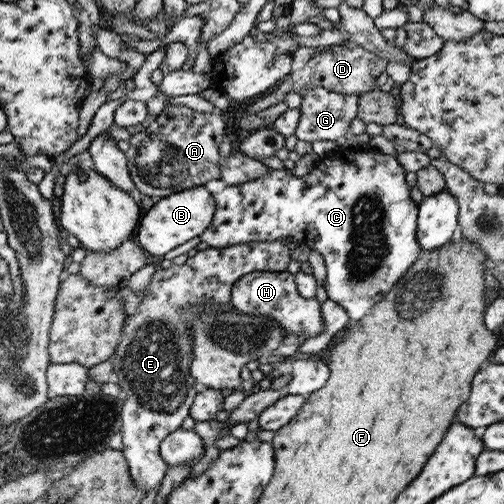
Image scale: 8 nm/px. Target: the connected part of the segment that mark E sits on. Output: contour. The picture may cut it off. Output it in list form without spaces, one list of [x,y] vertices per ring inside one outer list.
[[[280,239],[270,242],[250,241],[236,245],[228,245],[226,248],[208,247],[198,251],[197,254],[188,258],[182,265],[172,265],[168,269],[157,268],[152,279],[146,286],[146,291],[140,295],[136,291],[122,284],[118,291],[118,298],[122,300],[122,308],[127,313],[125,327],[122,327],[122,339],[117,345],[116,353],[113,355],[113,372],[118,376],[118,386],[124,397],[122,407],[122,426],[124,456],[132,475],[132,481],[138,487],[144,487],[146,492],[157,485],[160,486],[165,477],[166,461],[160,454],[161,442],[175,430],[182,426],[185,418],[189,416],[189,408],[197,395],[193,386],[197,383],[192,373],[193,341],[192,323],[188,315],[188,306],[200,304],[204,307],[222,306],[229,307],[232,298],[232,286],[251,272],[284,272],[290,263],[290,250],[284,246]]]

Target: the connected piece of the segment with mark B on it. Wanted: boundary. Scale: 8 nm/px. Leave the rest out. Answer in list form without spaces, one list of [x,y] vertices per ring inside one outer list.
[[[204,185],[187,188],[156,200],[150,209],[143,211],[135,233],[135,241],[150,254],[153,260],[158,261],[176,246],[200,236],[212,224],[215,215],[215,199]]]

